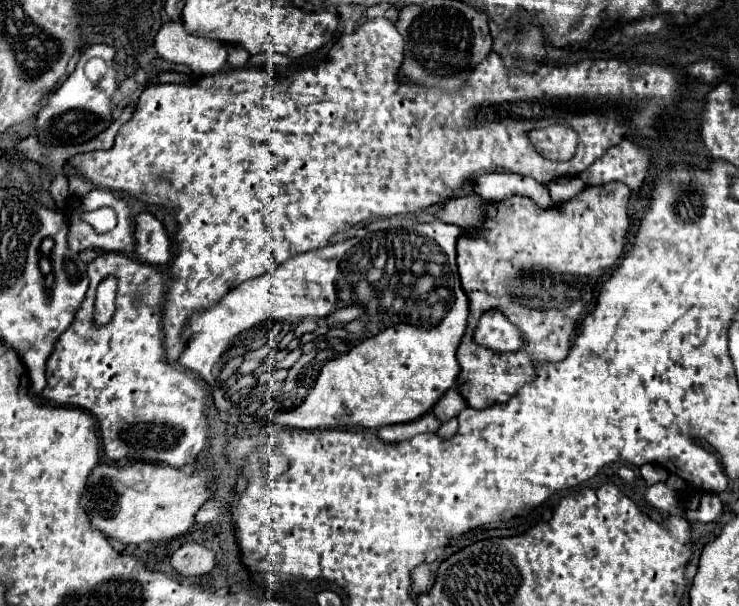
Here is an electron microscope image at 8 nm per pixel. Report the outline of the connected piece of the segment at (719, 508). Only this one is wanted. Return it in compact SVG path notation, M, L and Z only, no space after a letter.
M707 492L707 494L701 496L701 506L699 506L699 510L697 510L697 512L685 510L685 518L691 520L691 522L693 522L693 520L699 520L699 522L713 522L721 512L723 512L723 504L721 504L719 496Z

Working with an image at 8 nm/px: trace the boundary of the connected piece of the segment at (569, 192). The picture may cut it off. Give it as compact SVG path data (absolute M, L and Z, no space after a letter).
M577 176L557 178L555 182L549 184L551 200L553 200L555 204L559 204L559 202L567 202L567 200L575 198L575 194L579 194L583 188L585 188L585 184L583 184L581 178L577 178Z

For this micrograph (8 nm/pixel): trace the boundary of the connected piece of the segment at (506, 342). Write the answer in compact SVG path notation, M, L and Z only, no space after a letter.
M491 310L491 314L485 314L479 320L475 338L479 338L479 344L487 344L489 348L501 352L517 351L523 346L521 332L497 310Z

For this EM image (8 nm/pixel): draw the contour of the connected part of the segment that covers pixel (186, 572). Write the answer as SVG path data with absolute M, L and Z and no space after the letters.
M187 542L172 554L170 562L183 576L203 576L214 567L215 554L201 544Z

